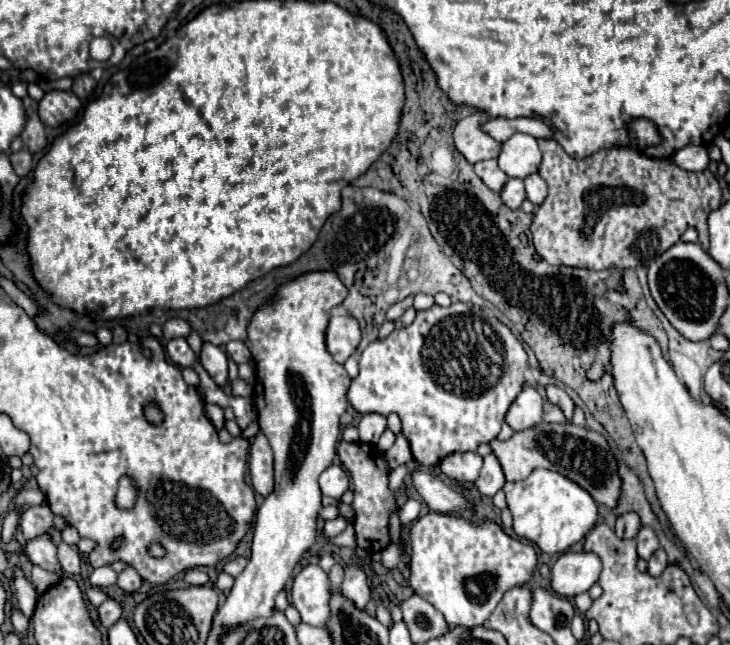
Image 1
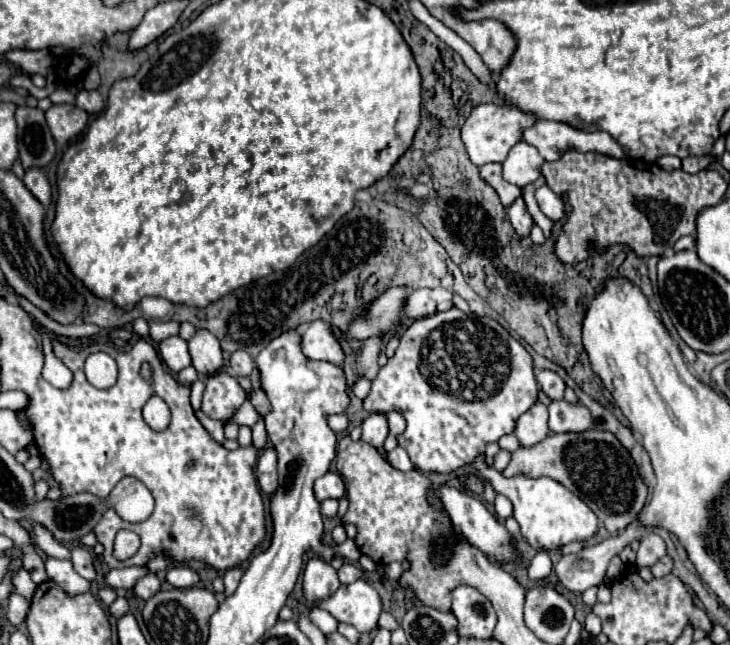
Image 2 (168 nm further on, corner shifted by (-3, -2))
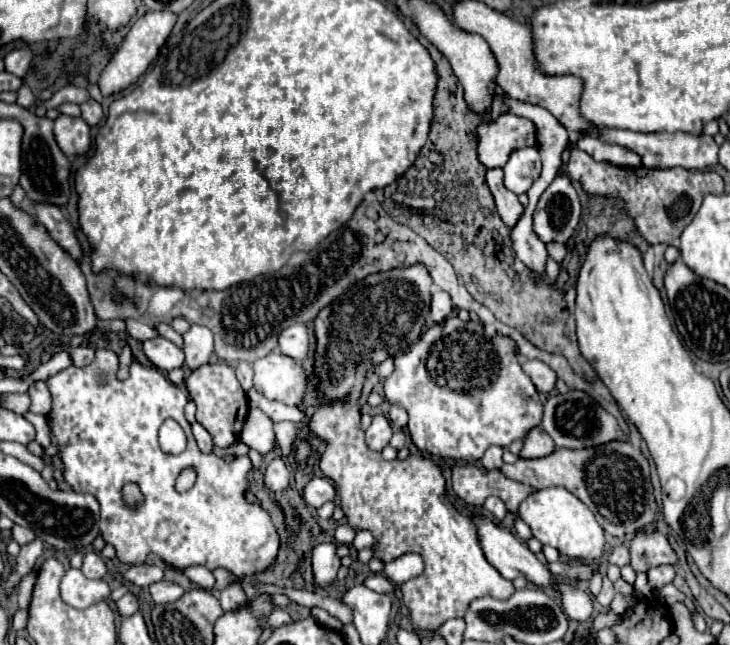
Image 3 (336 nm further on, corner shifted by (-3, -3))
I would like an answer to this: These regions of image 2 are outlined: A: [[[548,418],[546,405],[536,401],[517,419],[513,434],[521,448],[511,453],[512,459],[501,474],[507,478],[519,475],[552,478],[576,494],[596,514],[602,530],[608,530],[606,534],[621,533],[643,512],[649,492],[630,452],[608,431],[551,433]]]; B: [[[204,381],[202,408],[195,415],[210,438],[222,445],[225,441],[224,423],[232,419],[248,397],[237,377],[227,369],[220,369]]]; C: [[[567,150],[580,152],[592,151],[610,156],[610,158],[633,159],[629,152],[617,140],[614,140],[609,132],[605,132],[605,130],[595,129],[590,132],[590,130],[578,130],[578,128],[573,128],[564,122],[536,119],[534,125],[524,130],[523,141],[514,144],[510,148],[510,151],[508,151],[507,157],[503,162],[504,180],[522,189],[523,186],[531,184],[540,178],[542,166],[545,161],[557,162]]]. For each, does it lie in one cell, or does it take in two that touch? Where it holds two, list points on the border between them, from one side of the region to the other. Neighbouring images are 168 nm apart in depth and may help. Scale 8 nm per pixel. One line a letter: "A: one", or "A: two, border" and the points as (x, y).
A: two, border (551, 433), (532, 445), (521, 447)
B: two, border (200, 411), (203, 411), (209, 417), (219, 419), (223, 423)
C: two, border (523, 141), (525, 140), (530, 143), (544, 161)

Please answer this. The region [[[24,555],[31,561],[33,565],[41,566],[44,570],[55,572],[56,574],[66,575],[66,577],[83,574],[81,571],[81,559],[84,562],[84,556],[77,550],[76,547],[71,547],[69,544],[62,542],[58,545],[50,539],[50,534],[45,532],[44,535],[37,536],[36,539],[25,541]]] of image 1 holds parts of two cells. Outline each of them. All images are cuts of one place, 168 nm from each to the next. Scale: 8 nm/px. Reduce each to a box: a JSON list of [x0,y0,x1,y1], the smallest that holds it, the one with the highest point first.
[[24,534,63,576],[57,541,84,577]]

